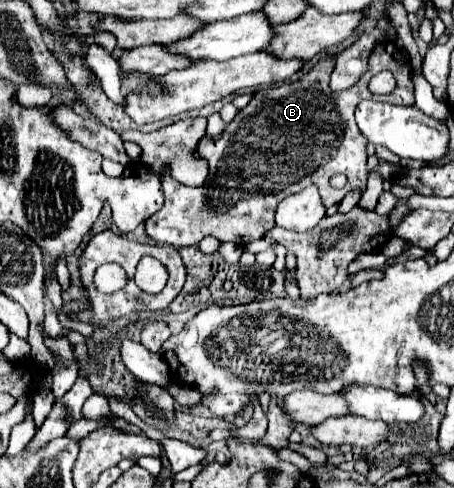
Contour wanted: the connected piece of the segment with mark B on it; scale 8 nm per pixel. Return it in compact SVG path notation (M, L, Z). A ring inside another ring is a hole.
M378 43L370 55L368 61L368 71L360 77L360 81L344 91L332 91L328 87L328 79L332 73L332 59L322 59L314 65L314 69L306 75L302 75L298 81L280 85L280 87L268 87L256 91L254 99L238 111L238 115L228 123L228 127L218 135L218 137L202 137L198 143L198 155L208 159L210 163L210 173L208 181L202 187L186 187L172 177L162 177L162 187L164 187L164 207L154 213L146 221L146 233L166 245L194 245L198 243L204 235L214 235L222 243L230 241L236 245L246 245L254 239L262 239L272 227L274 227L274 211L278 203L292 195L298 193L310 185L316 185L322 201L326 207L338 203L350 189L366 189L366 137L360 133L356 121L354 121L354 109L360 101L364 99L378 99L386 101L392 105L412 105L414 103L414 83L412 83L412 67L410 61L404 53L394 43ZM388 69L394 73L398 87L394 93L386 97L374 97L368 93L366 85L372 75L378 71ZM336 173L344 173L348 177L348 183L342 189L334 189L330 185L330 179Z

